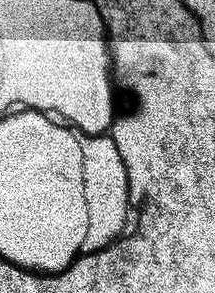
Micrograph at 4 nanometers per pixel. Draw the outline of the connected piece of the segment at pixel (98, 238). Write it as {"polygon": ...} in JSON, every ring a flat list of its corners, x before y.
{"polygon":[[78,133,83,155,84,193,89,209,89,225,87,235,81,244,81,252,92,254,101,251,116,241,127,228,129,208,131,209,128,192,128,173,117,149,117,144,109,134]]}

